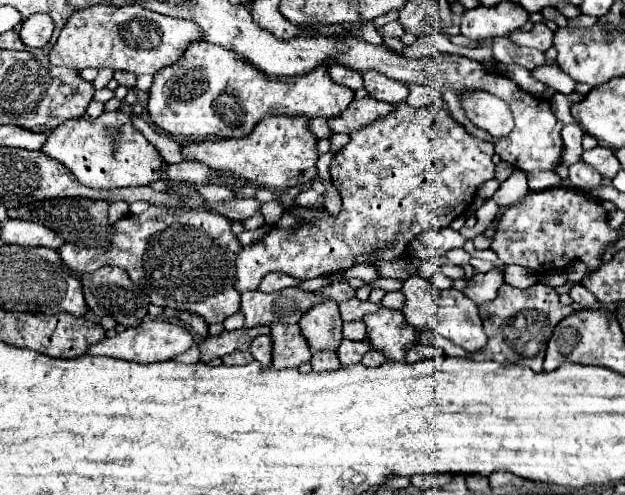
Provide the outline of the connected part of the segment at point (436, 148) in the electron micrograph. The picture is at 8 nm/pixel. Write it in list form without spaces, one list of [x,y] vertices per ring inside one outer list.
[[[406,102],[398,104],[396,110],[392,114],[388,114],[386,118],[382,120],[376,120],[374,124],[362,128],[362,130],[356,130],[350,134],[350,144],[344,146],[340,150],[340,154],[330,162],[330,180],[332,180],[332,186],[340,192],[342,196],[342,210],[332,216],[328,214],[326,210],[322,208],[302,208],[302,206],[292,206],[290,210],[286,210],[282,214],[282,218],[270,228],[270,232],[250,244],[250,246],[244,246],[240,256],[236,256],[236,286],[238,286],[238,292],[242,294],[244,290],[256,290],[262,276],[268,274],[268,272],[286,272],[294,278],[300,278],[300,280],[310,280],[310,278],[316,278],[316,276],[326,276],[326,274],[334,274],[334,272],[342,272],[350,266],[356,266],[356,264],[374,264],[374,262],[380,262],[380,260],[388,260],[388,262],[396,262],[396,260],[402,260],[406,258],[406,248],[408,244],[424,230],[432,230],[432,228],[442,228],[442,226],[450,226],[450,222],[462,214],[466,214],[468,206],[472,204],[468,192],[476,192],[480,184],[492,180],[496,176],[494,172],[494,162],[492,162],[492,156],[494,156],[494,144],[492,142],[484,142],[484,140],[478,140],[474,136],[470,136],[458,122],[452,120],[452,116],[448,114],[448,110],[438,110],[434,106],[426,106],[426,108],[408,108]]]

